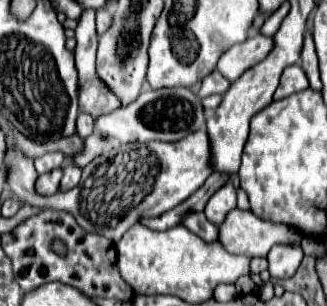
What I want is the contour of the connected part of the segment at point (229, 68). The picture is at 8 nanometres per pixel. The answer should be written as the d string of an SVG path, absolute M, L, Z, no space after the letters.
M258 32L246 38L242 44L236 44L230 50L226 50L226 54L222 54L222 58L218 60L218 70L230 82L234 82L242 76L242 72L262 62L272 52L272 46L274 46L274 38Z

